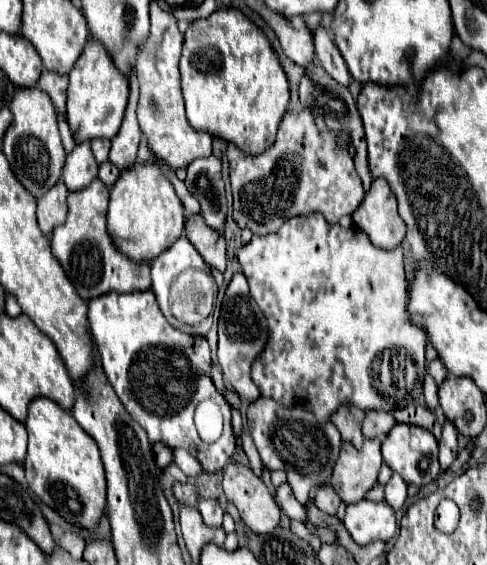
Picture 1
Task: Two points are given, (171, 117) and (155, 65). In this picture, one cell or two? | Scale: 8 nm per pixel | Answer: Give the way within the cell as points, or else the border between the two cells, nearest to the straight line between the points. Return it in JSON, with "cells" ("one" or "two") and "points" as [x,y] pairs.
{"cells":"one","points":[[160,89]]}

